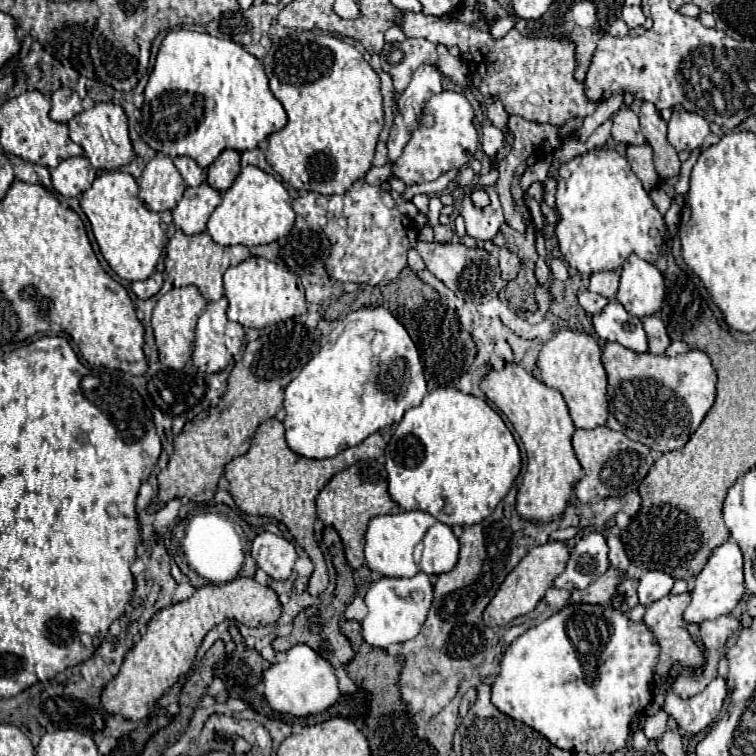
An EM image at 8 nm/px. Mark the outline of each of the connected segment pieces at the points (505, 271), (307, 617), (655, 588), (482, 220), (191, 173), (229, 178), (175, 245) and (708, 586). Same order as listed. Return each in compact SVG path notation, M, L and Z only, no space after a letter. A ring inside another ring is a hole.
M500 248L500 270L502 270L502 278L508 282L512 278L516 278L518 270L520 270L520 258L514 256L514 252L510 252L508 248Z
M306 608L294 618L292 632L288 636L276 638L272 642L272 648L276 652L286 652L296 644L308 644L310 648L314 648L314 652L318 652L322 658L326 658L334 668L346 666L352 660L354 650L352 650L348 638L340 632L340 618L342 618L342 610L338 610L338 608L328 608L326 612L320 612L320 614L316 614L316 608Z
M652 570L652 572L646 572L640 582L638 582L638 598L640 598L640 604L644 606L650 606L652 602L664 598L670 594L672 586L674 586L674 578L666 572L658 572L658 570Z
M472 186L466 188L466 194L462 200L462 210L460 210L460 214L464 216L464 222L466 222L466 232L476 240L492 240L498 234L500 224L504 222L498 192L494 186L488 186L486 192L490 194L492 202L488 208L480 210L470 202L470 190L472 190Z
M178 156L174 158L174 166L180 170L186 186L198 186L206 180L206 170L200 168L192 158L188 156Z
M224 150L210 166L208 166L208 184L218 190L226 192L240 172L240 154L238 150Z
M176 230L176 234L170 238L166 246L166 272L176 286L188 286L194 284L198 286L200 294L212 302L220 300L224 296L224 286L222 286L222 274L226 272L228 266L236 266L250 257L250 250L243 245L220 246L212 240L209 234L202 232L194 236L186 236L182 230Z
M728 540L726 544L718 546L712 552L708 564L696 576L694 590L692 590L692 602L688 604L688 608L684 612L684 620L702 624L702 622L714 620L722 614L730 614L736 608L736 604L742 600L744 590L746 588L744 588L744 572L742 572L742 552L734 540Z

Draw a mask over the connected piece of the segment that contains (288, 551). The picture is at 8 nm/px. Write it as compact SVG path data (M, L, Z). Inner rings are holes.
M264 532L254 538L252 558L256 560L258 568L262 568L270 578L286 580L292 574L298 554L294 544L284 536Z

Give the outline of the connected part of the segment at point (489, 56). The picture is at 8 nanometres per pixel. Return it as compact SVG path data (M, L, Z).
M476 2L474 10L462 6L458 16L424 16L404 12L402 30L408 38L426 38L434 44L458 46L461 57L468 63L472 86L484 96L496 96L508 114L522 116L534 122L548 122L554 126L566 124L566 120L594 114L596 104L586 96L584 82L574 78L576 70L576 44L568 36L552 38L528 38L512 28L502 38L494 40L490 30L472 26L484 16L484 4Z

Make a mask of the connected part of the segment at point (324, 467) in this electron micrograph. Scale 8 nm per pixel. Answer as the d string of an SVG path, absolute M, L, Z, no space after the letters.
M270 418L262 422L256 430L256 436L252 440L250 450L244 456L234 458L226 464L224 476L230 482L230 494L236 500L238 508L246 514L256 516L270 516L280 520L288 526L288 530L294 534L296 542L308 552L308 556L314 562L314 572L308 584L308 592L312 596L318 596L328 586L328 568L322 550L318 548L318 542L314 540L314 522L316 522L316 498L320 490L326 486L326 482L340 470L352 466L358 460L364 458L380 458L384 454L386 442L376 432L368 436L362 444L354 448L346 448L334 458L326 460L312 460L304 458L296 452L292 452L284 440L284 424L276 418Z

